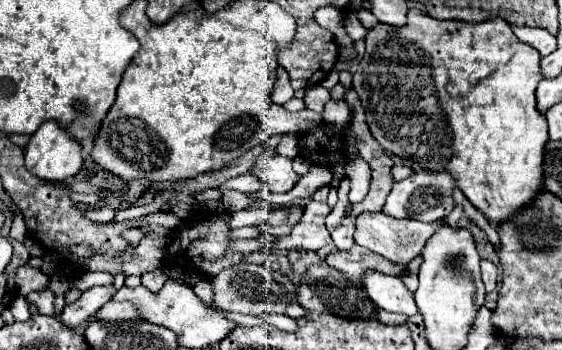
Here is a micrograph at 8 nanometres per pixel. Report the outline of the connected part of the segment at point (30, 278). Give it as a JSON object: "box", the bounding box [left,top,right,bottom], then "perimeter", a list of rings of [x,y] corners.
{"box":[16,266,48,294],"perimeter":[[[22,266],[16,270],[16,286],[20,294],[28,294],[32,290],[42,290],[48,284],[48,276],[32,266]]]}

